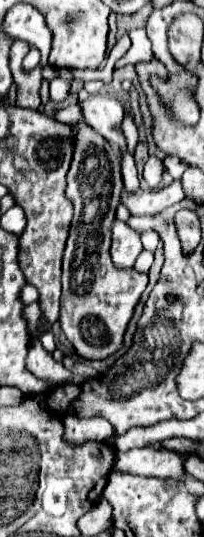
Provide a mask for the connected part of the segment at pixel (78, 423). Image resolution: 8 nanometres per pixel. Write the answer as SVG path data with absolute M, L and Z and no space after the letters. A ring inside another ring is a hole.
M59 410L55 412L65 426L65 442L67 440L73 444L81 444L89 440L105 442L107 438L113 436L113 426L105 418L79 418L73 412L71 414L61 414Z

